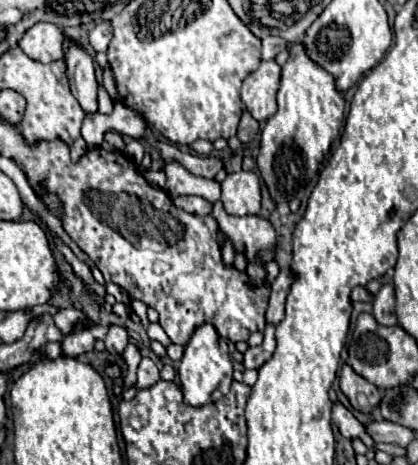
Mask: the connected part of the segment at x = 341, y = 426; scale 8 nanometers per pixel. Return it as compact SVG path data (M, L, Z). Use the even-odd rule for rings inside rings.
M340 403L332 405L332 421L336 423L336 427L342 433L342 437L346 437L346 439L360 439L368 449L374 445L372 437L364 429L364 425L344 405L340 405Z

